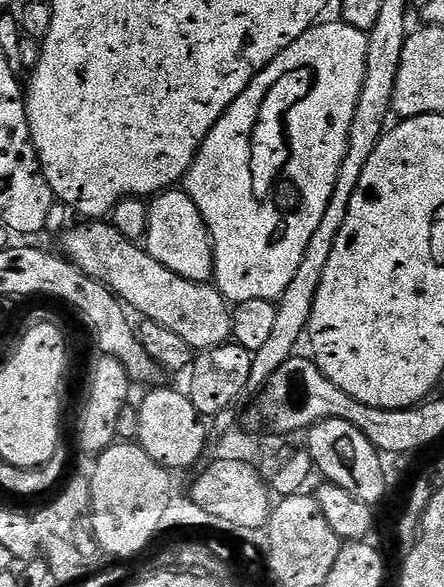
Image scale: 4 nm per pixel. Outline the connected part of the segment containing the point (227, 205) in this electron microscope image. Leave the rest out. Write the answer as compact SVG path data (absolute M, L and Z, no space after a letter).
M340 19L327 21L308 29L299 39L295 39L295 43L291 43L291 47L282 51L267 68L257 73L253 82L239 95L239 99L235 99L235 103L229 105L229 109L221 116L219 123L215 123L215 127L202 143L201 150L197 152L197 157L185 175L183 188L195 203L195 207L199 207L209 228L209 237L213 241L215 288L230 303L243 304L248 300L276 302L277 298L283 295L283 291L287 291L291 279L295 279L295 271L299 271L299 263L303 263L303 254L307 252L307 243L311 243L311 235L315 235L319 222L323 220L323 211L327 211L327 203L331 203L331 191L335 191L335 183L339 179L339 167L349 146L349 132L351 118L355 116L355 103L359 103L359 91L363 91L369 39L364 29L351 27Z

